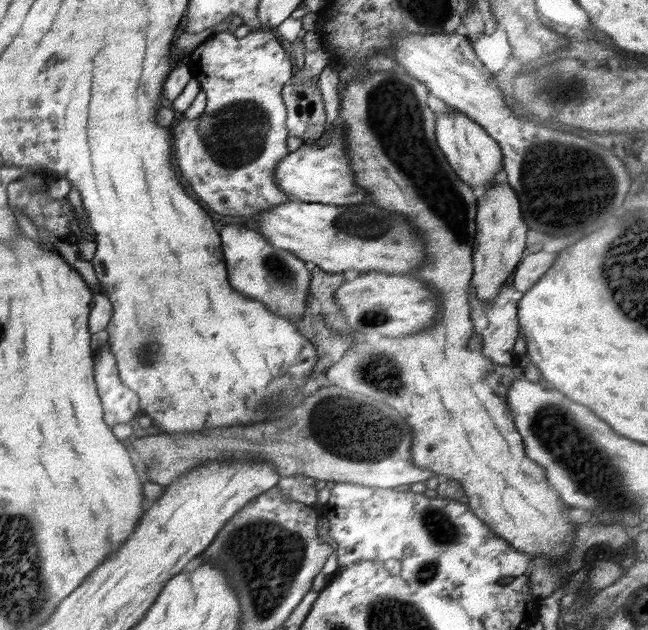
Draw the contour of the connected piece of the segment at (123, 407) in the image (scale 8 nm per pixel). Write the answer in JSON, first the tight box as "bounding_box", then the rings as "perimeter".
{"bounding_box":[94,347,140,426],"perimeter":[[[107,347],[96,356],[94,378],[108,426],[129,423],[140,414],[138,393],[122,384],[116,359]]]}

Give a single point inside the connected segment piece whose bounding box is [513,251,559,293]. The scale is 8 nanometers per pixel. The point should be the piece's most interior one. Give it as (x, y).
(532, 268)

